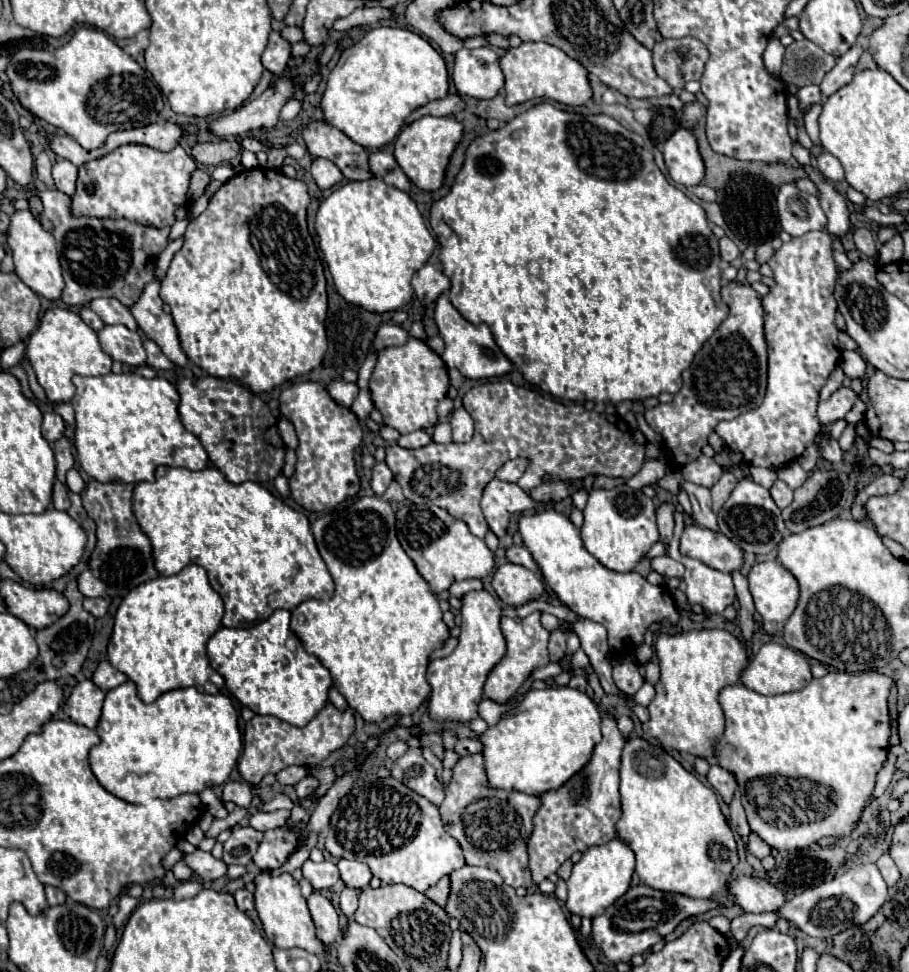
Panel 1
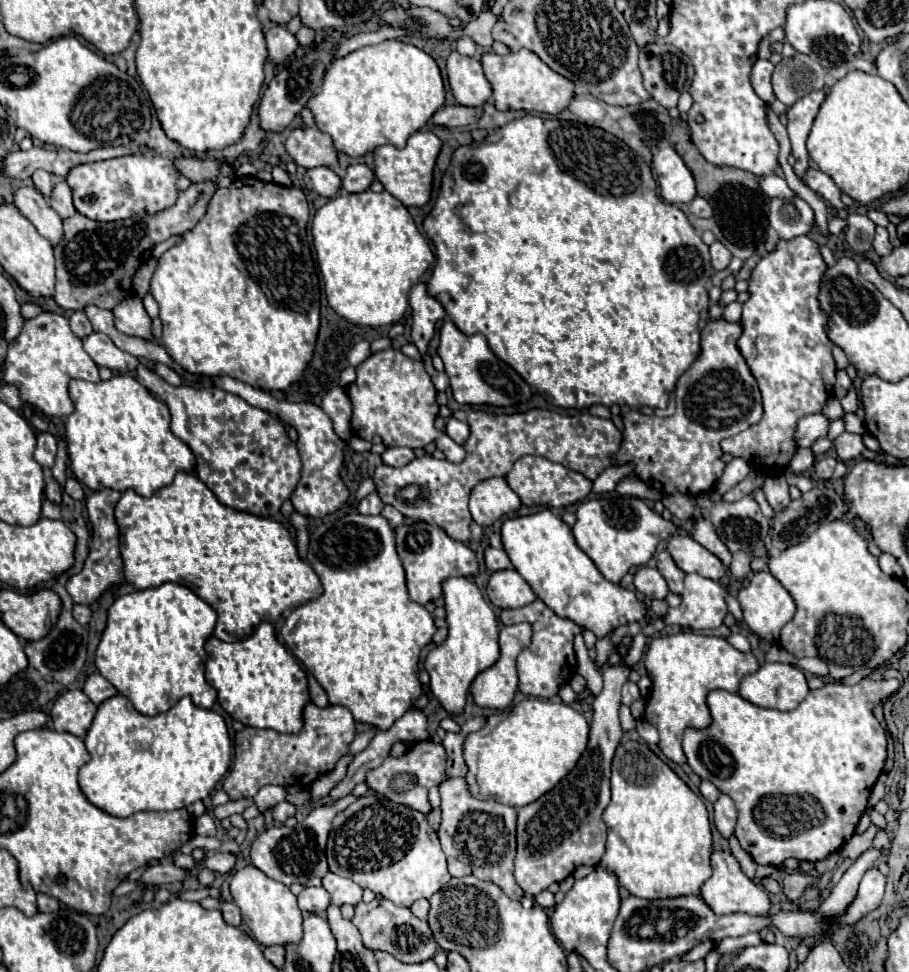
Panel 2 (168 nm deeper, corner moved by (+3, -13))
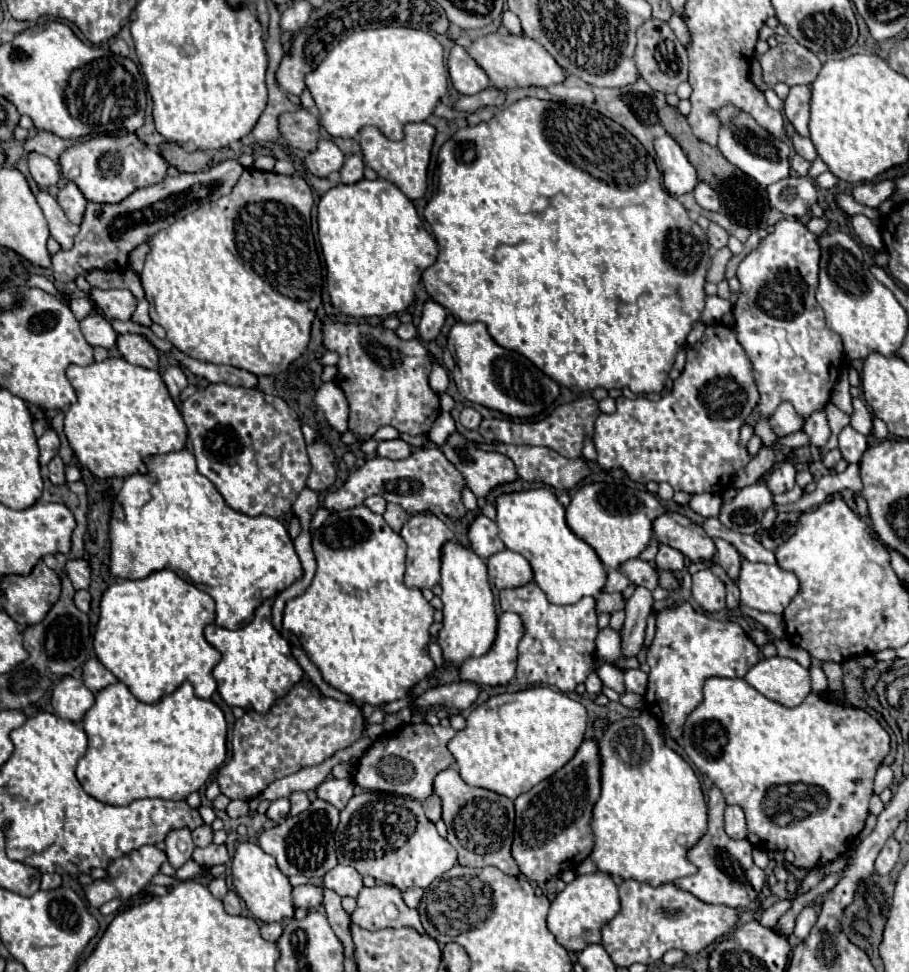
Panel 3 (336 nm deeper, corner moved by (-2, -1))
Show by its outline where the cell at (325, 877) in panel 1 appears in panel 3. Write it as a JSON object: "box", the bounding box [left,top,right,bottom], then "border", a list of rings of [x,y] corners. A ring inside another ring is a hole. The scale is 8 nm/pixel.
{"box":[292,884,322,908],"border":[[[304,884],[304,886],[296,886],[292,892],[294,898],[294,906],[296,908],[320,908],[322,906],[322,886],[314,886],[314,884]]]}

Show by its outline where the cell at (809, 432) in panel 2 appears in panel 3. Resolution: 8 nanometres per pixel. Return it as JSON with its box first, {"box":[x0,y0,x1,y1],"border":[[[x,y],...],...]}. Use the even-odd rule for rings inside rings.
{"box":[770,404,806,436],"border":[[[780,404],[778,410],[774,412],[774,416],[770,418],[770,426],[776,432],[776,436],[788,436],[794,434],[798,430],[802,430],[806,418],[800,416],[798,412],[794,412],[792,404]]]}

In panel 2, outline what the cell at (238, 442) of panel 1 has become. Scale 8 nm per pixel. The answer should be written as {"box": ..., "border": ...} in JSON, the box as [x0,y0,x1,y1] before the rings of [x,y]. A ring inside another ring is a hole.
{"box":[135,364,301,518],"border":[[[139,364],[135,368],[135,378],[147,390],[151,390],[161,400],[165,400],[165,404],[171,410],[171,432],[191,448],[191,452],[195,454],[195,460],[197,460],[195,472],[197,472],[199,480],[217,496],[217,500],[223,506],[239,510],[239,512],[263,516],[263,518],[267,518],[267,516],[271,518],[281,510],[283,502],[291,498],[293,488],[297,486],[297,480],[301,478],[301,460],[299,460],[295,442],[287,436],[287,432],[277,416],[273,416],[261,408],[255,408],[255,406],[247,404],[241,396],[229,394],[215,386],[203,386],[203,388],[193,388],[187,384],[171,386],[145,364]]]}

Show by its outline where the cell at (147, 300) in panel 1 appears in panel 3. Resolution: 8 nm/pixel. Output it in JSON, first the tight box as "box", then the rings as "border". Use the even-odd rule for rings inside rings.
{"box":[90,290,138,320],"border":[[[90,290],[92,300],[104,310],[108,318],[118,318],[118,320],[130,320],[132,312],[138,306],[138,298],[130,290]]]}

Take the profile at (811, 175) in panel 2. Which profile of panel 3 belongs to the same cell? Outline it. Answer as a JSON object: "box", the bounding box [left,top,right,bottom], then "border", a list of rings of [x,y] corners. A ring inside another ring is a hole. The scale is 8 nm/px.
{"box":[794,134,816,162],"border":[[[794,134],[794,150],[808,162],[814,162],[816,160],[816,150],[814,150],[814,144],[810,142],[810,138],[802,138],[798,134]]]}

